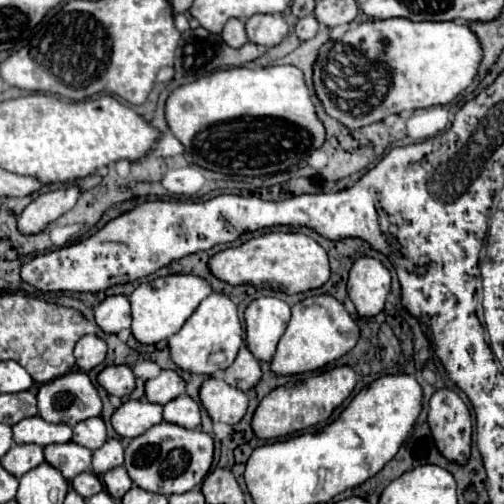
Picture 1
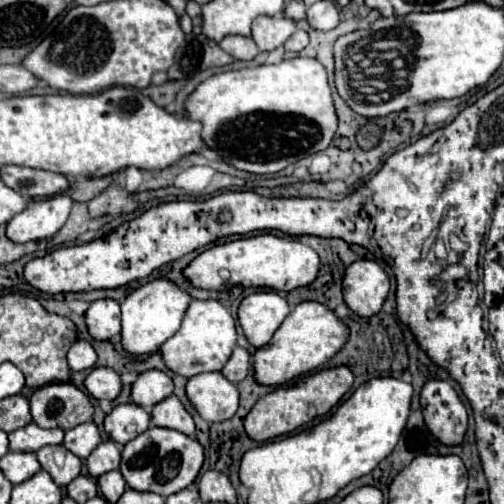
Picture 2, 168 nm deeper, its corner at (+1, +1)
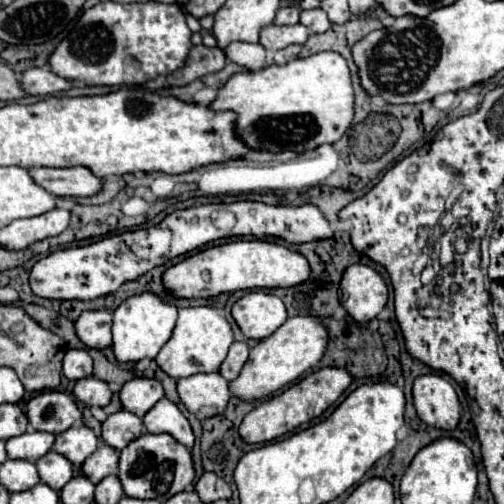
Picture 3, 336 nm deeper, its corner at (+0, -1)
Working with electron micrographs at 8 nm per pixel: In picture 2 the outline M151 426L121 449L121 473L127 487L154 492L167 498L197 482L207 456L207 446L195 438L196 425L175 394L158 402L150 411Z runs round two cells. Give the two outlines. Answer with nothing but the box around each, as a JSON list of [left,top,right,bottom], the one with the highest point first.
[[150,394,196,437],[120,425,207,499]]

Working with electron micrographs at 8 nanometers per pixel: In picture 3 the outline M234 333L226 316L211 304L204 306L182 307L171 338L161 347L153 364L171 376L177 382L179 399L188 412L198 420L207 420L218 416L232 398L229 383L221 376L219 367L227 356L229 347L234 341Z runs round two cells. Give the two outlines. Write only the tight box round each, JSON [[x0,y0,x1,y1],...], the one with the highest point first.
[[153,304,234,381],[176,371,232,421]]

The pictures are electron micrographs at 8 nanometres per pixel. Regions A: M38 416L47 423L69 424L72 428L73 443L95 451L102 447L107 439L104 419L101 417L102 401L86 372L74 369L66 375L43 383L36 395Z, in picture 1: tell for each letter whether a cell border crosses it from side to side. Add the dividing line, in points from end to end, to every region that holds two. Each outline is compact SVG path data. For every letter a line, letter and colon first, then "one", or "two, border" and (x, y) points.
A: two, border (100, 416), (97, 415), (80, 420), (71, 427)

